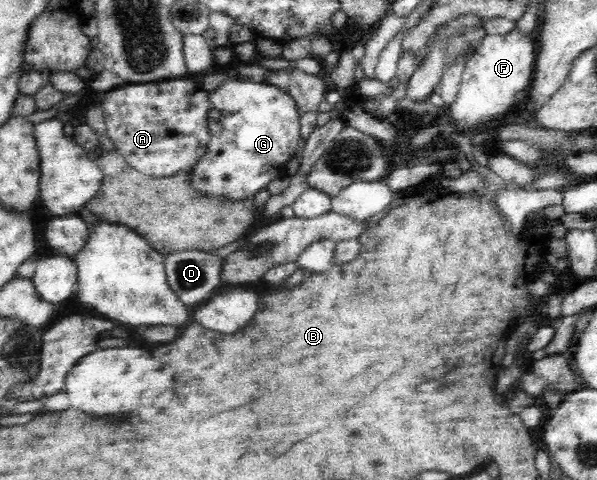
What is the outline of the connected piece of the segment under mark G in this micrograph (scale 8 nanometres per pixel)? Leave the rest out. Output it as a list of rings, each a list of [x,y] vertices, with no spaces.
[[[227,78],[215,92],[207,92],[211,110],[206,114],[209,127],[209,144],[196,164],[187,171],[189,184],[201,191],[206,198],[221,199],[221,202],[237,202],[253,197],[275,179],[286,176],[287,164],[299,148],[300,116],[295,100],[288,93],[268,82],[249,81],[242,78]]]

